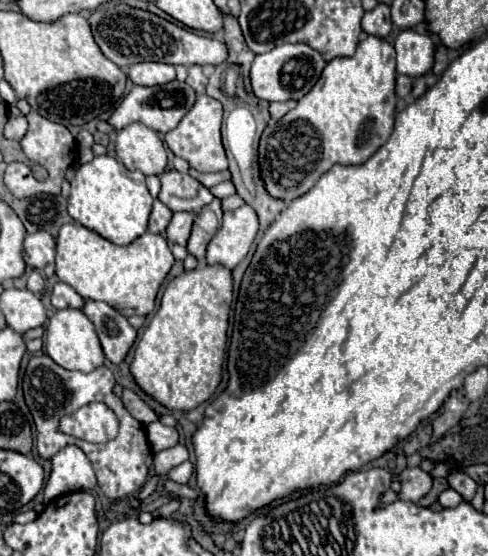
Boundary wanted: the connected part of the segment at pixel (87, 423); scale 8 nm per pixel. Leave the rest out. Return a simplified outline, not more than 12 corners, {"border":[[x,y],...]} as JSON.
{"border":[[102,402],[60,418],[58,430],[86,442],[116,436],[118,418]]}

